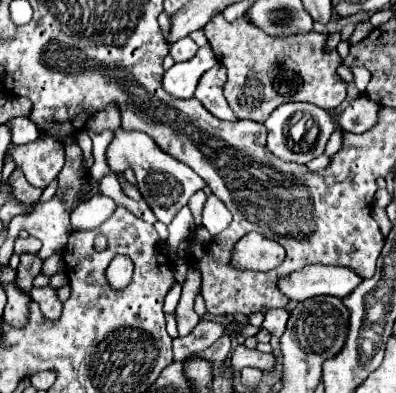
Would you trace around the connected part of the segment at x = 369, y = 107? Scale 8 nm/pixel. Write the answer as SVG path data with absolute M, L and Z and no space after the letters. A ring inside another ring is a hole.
M358 97L354 99L340 115L336 115L336 123L342 131L350 133L364 133L372 123L376 123L376 113L380 105L368 97Z

